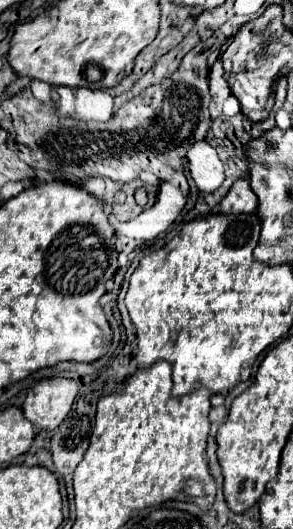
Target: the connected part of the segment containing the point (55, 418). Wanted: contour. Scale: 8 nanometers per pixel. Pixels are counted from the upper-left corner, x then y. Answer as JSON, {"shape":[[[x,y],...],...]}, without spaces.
{"shape":[[[48,378],[28,390],[22,404],[26,420],[38,430],[54,430],[72,410],[78,384],[68,378]]]}

